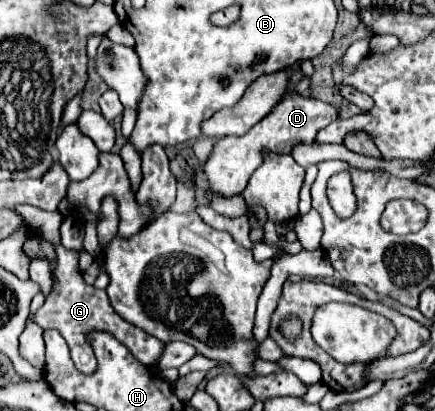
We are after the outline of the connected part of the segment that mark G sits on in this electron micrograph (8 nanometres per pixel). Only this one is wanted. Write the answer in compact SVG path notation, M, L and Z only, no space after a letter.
M58 245L56 247L56 267L52 271L54 277L54 285L50 295L46 297L44 305L38 309L38 313L34 315L34 321L42 327L42 329L58 329L62 333L62 337L66 339L72 355L74 355L74 363L76 369L82 373L92 373L96 369L96 357L88 339L90 331L108 331L110 335L114 335L122 345L128 347L128 351L144 365L152 365L156 363L156 357L160 357L160 349L162 349L162 341L144 333L142 329L138 329L136 325L124 321L110 305L106 291L90 287L84 283L82 273L78 269L78 251L68 251L66 247Z

